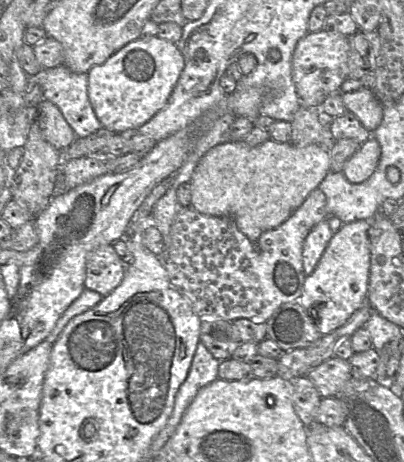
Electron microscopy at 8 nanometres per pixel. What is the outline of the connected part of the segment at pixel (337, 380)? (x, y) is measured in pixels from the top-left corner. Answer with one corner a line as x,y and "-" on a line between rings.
331,357
306,375
323,397
334,397
352,377
348,360

